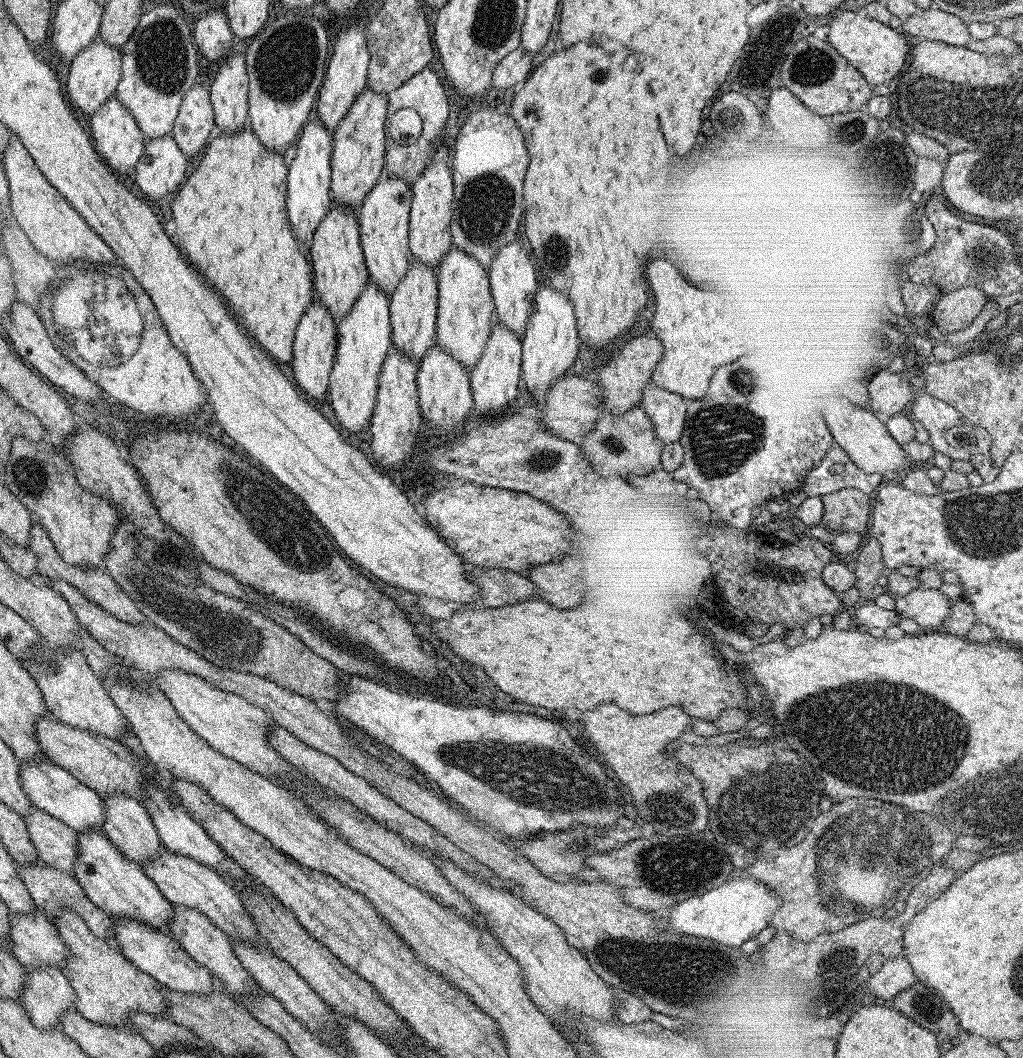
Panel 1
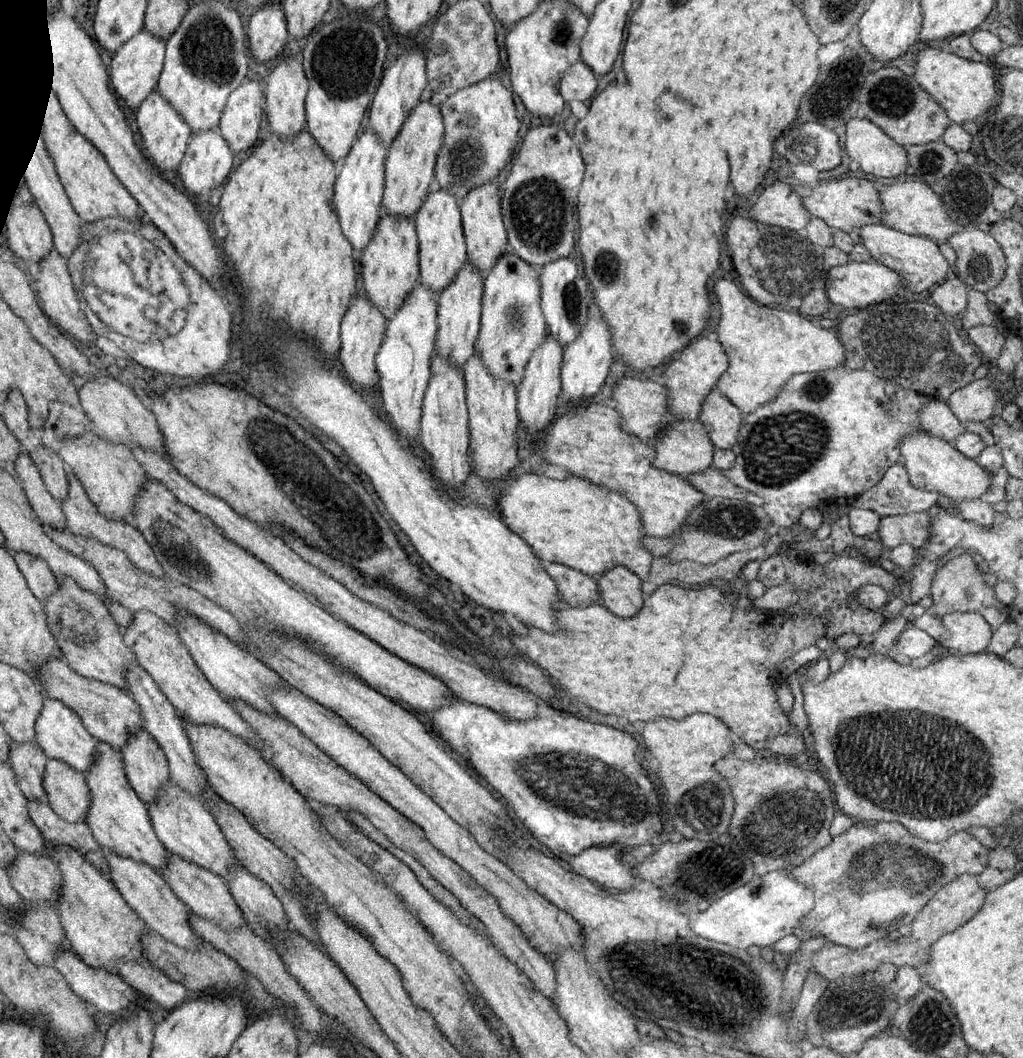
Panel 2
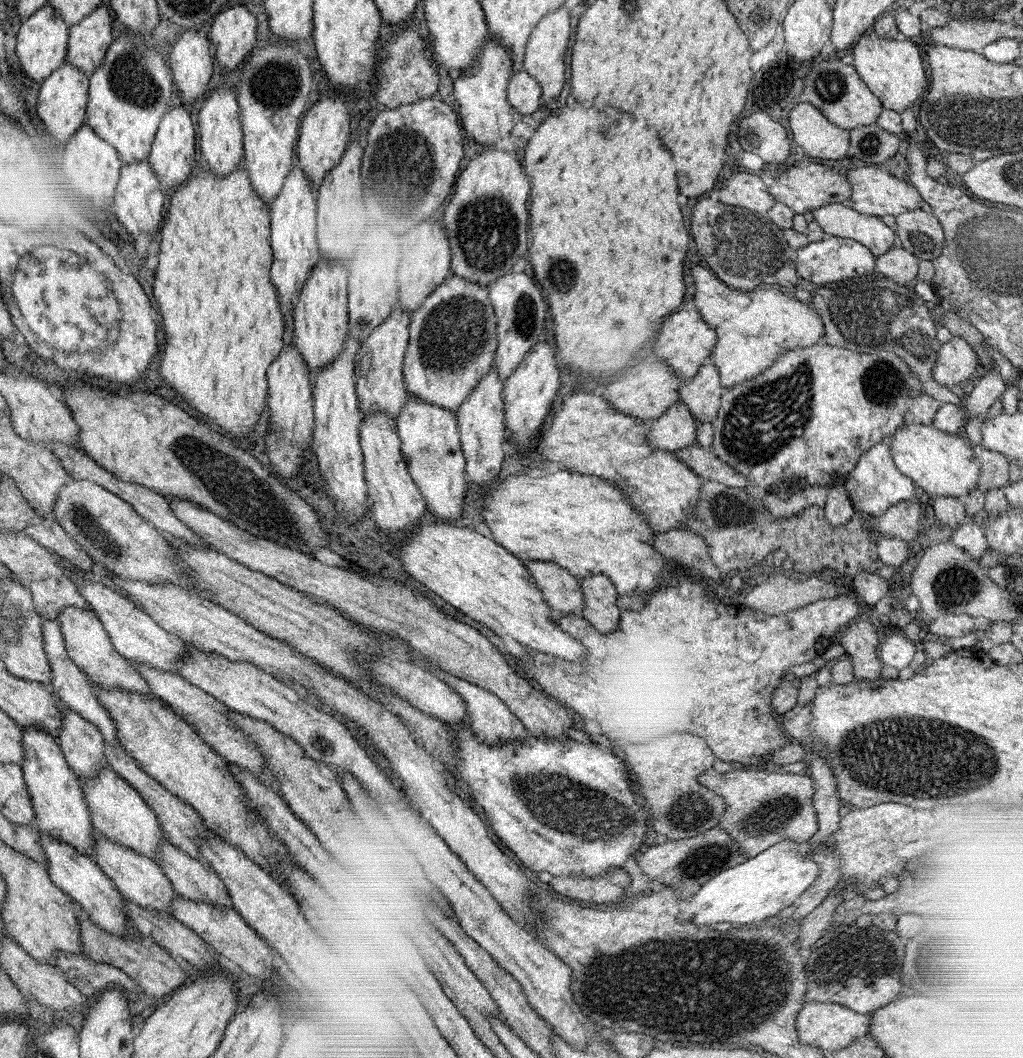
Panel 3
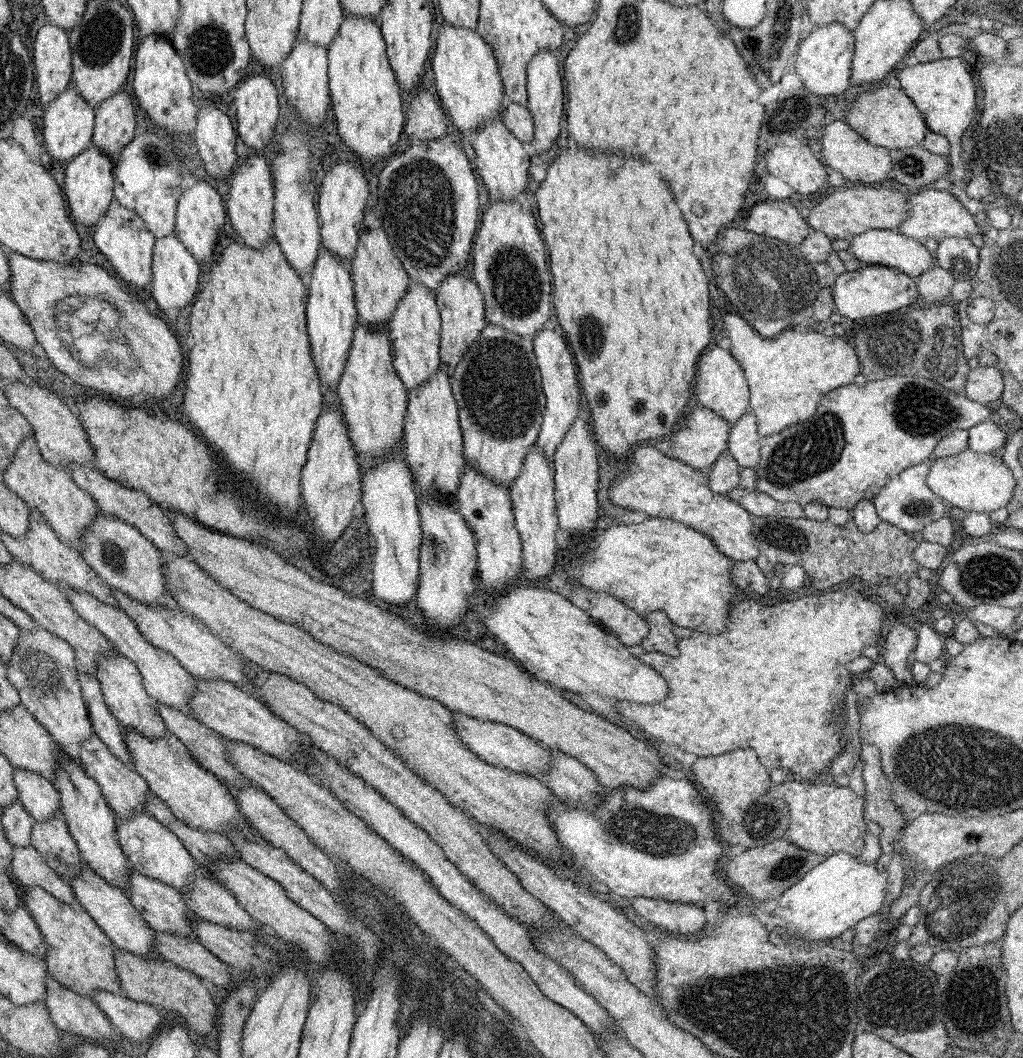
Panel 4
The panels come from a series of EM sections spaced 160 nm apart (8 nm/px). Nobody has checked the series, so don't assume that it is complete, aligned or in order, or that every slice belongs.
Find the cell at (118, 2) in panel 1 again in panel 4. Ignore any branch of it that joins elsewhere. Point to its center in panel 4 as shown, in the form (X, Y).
(115, 122)

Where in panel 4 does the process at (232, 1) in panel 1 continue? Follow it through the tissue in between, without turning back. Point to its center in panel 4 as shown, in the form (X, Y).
(256, 105)

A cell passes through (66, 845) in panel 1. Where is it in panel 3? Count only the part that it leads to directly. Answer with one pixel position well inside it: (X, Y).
(6, 785)

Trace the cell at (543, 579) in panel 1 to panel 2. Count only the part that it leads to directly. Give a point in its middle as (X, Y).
(620, 591)

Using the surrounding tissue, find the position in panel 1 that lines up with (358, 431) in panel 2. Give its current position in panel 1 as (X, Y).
(308, 459)

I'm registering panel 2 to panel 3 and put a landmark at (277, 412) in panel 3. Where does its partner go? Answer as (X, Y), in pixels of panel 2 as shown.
(348, 392)

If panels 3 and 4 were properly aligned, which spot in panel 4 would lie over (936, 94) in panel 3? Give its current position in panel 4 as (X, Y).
(979, 112)

